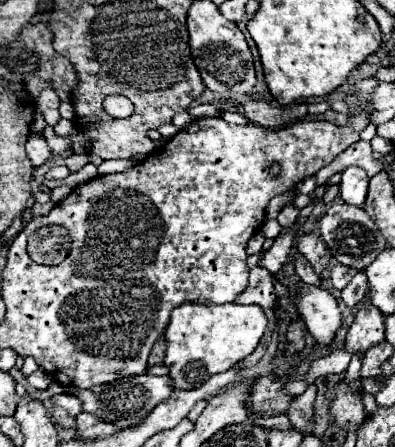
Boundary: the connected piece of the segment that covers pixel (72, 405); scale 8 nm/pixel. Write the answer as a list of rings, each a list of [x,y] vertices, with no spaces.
[[[56,394],[56,396],[52,398],[52,402],[54,402],[56,406],[66,408],[66,410],[68,410],[68,414],[72,414],[72,416],[78,416],[78,414],[82,412],[80,398],[78,398],[78,396],[74,396],[74,394]]]

